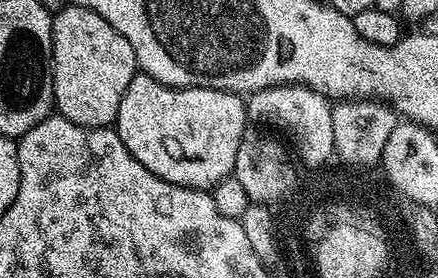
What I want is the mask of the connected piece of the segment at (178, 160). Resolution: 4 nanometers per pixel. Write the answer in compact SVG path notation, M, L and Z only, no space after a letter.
M138 71L137 75L131 78L131 86L127 86L127 94L123 94L123 102L119 102L119 114L117 115L115 131L119 134L123 146L127 146L130 154L139 162L143 162L143 166L147 166L147 170L151 170L151 174L184 188L211 190L224 176L232 173L235 166L235 154L239 150L239 142L243 138L246 127L245 100L238 93L224 92L214 88L168 88L165 84L160 84L155 78L148 76L146 72Z

